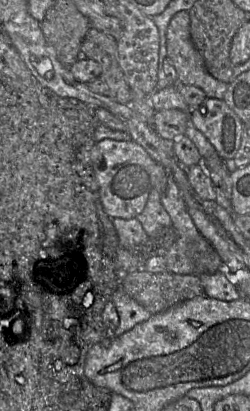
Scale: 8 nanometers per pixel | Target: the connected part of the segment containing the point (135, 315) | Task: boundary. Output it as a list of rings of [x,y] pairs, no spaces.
[[[121,286],[112,294],[111,300],[115,304],[120,318],[118,327],[114,332],[111,332],[113,337],[122,335],[152,316],[150,312],[131,298]]]

